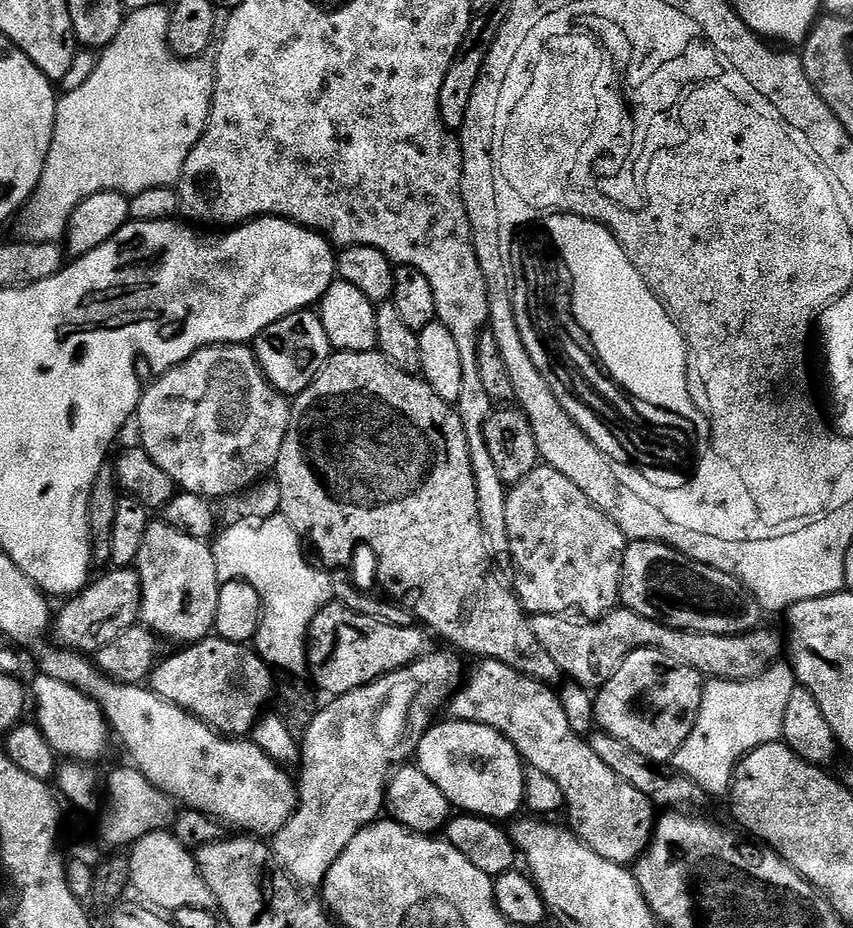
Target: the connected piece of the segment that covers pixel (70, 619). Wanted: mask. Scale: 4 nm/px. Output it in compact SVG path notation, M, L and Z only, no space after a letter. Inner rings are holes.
M132 570L127 574L116 575L120 576L98 577L99 575L97 575L83 592L71 597L71 599L65 603L68 605L66 605L61 612L57 611L55 613L54 632L56 628L56 636L61 640L57 641L59 641L65 649L81 654L95 654L102 650L102 646L106 646L109 642L114 642L114 638L118 638L118 634L137 627L138 621L140 620L140 603L142 602L140 573Z

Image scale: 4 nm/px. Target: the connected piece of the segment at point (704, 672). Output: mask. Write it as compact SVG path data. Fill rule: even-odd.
M617 606L612 611L601 616L595 622L576 622L580 624L568 624L569 617L563 616L538 616L531 617L534 638L542 642L542 650L554 658L554 662L560 667L561 673L571 683L580 684L589 690L598 690L612 677L622 666L624 659L632 652L643 648L657 648L674 658L678 658L686 666L698 670L701 676L713 680L753 680L762 675L766 669L781 659L786 648L786 640L783 635L771 632L767 626L761 626L755 632L747 632L741 636L723 636L722 634L706 634L705 632L683 632L677 628L667 628L664 624L654 622L650 618L642 618L642 614L634 614L630 609Z

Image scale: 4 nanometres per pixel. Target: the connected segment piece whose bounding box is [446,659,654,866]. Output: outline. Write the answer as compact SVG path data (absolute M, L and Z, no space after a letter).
M481 659L477 664L480 665L473 672L471 669L467 673L466 679L447 701L447 715L453 720L490 726L502 733L516 747L527 767L543 770L550 774L550 778L554 778L554 782L558 782L564 795L564 808L568 812L566 824L572 835L577 836L590 850L594 850L594 854L600 854L610 862L625 866L635 865L654 835L652 801L646 798L646 794L642 794L642 790L634 790L630 782L618 778L618 774L614 774L614 770L610 770L610 766L606 766L602 758L594 754L591 743L570 730L566 710L562 710L559 695L549 685L523 676L518 670L497 660Z

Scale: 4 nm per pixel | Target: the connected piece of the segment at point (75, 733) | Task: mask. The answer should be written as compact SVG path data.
M43 674L37 675L37 680L30 684L30 692L34 697L34 708L36 704L35 723L46 734L46 742L50 742L52 749L61 757L72 762L96 762L108 752L108 736L110 729L107 720L104 719L104 711L90 699L86 694L79 692L74 686L66 682L58 682L58 678L50 678Z

